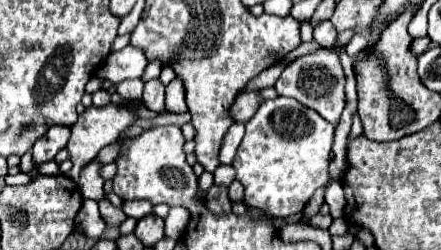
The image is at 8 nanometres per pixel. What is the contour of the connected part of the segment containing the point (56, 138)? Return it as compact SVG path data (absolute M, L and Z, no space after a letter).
M52 126L32 148L34 166L54 160L54 156L66 146L68 136L70 136L70 130L66 126Z

